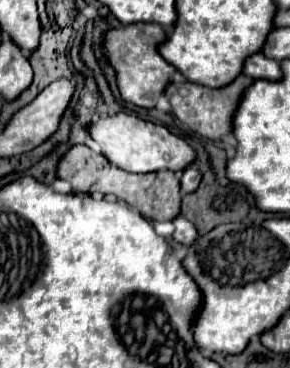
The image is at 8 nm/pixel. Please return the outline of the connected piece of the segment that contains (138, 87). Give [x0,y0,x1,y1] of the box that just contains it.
[103,23,175,109]

